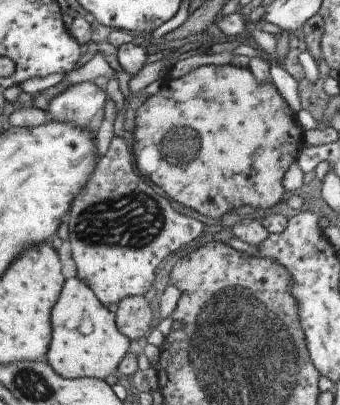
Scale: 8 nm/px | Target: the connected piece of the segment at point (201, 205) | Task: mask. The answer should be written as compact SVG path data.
M230 63L224 65L200 65L179 78L169 77L164 79L158 91L148 97L140 107L136 108L133 126L134 130L132 127L130 132L132 134L132 142L130 142L131 145L129 146L134 155L134 163L140 176L144 175L152 181L154 186L160 187L164 194L166 193L166 197L172 199L174 203L184 205L184 207L212 218L221 217L223 214L230 213L232 209L244 205L255 209L265 209L278 203L284 194L282 177L291 164L297 163L298 154L304 148L303 131L296 120L296 112L288 107L276 87L272 85L272 81L268 79L267 82L259 83L250 73L248 66L240 68L230 65Z

